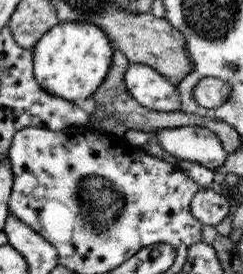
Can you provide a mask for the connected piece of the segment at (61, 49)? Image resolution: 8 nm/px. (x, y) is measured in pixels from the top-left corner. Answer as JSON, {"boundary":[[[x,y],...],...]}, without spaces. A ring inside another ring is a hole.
{"boundary":[[[87,21],[60,22],[36,42],[33,50],[33,74],[40,87],[66,101],[88,99],[102,85],[113,62],[114,47],[109,37]]]}

